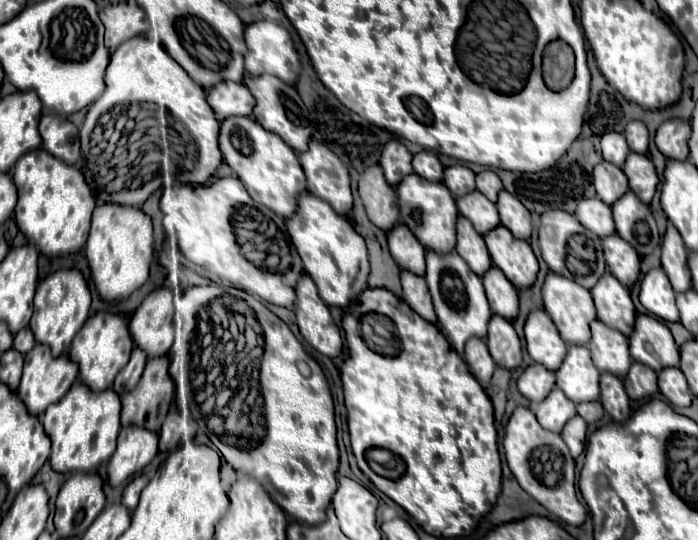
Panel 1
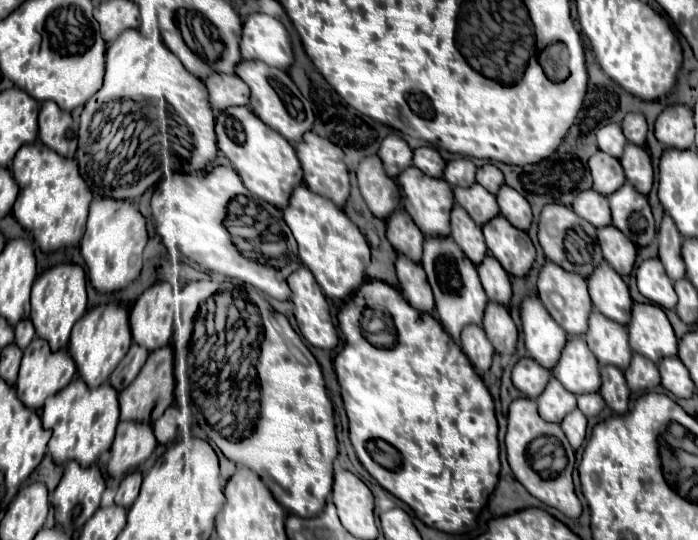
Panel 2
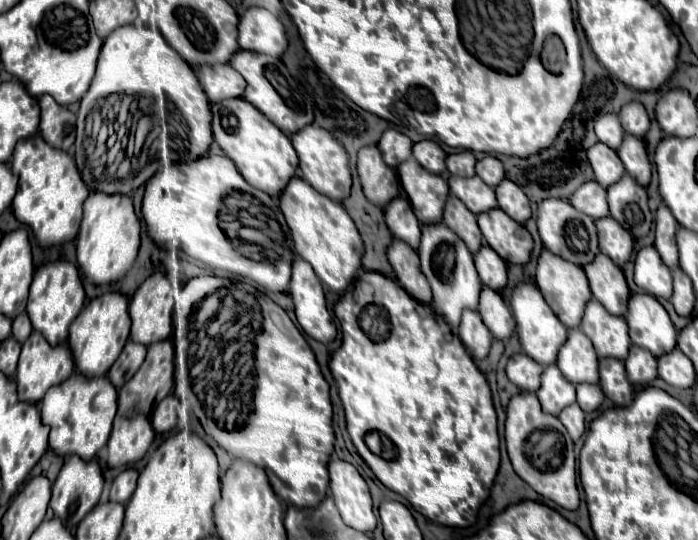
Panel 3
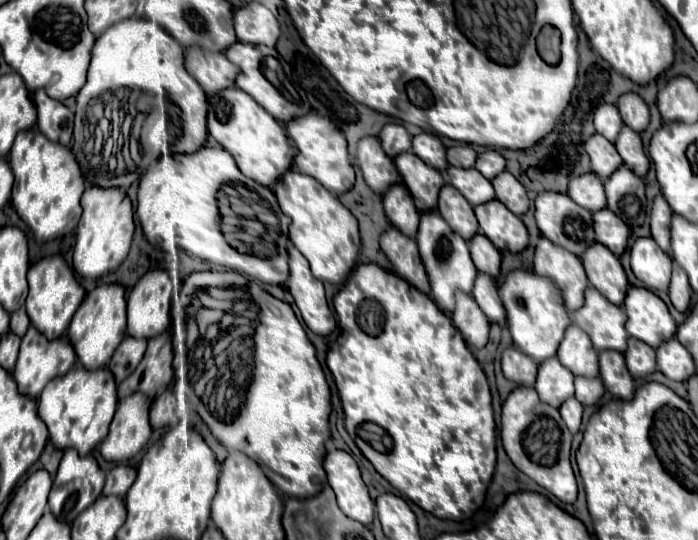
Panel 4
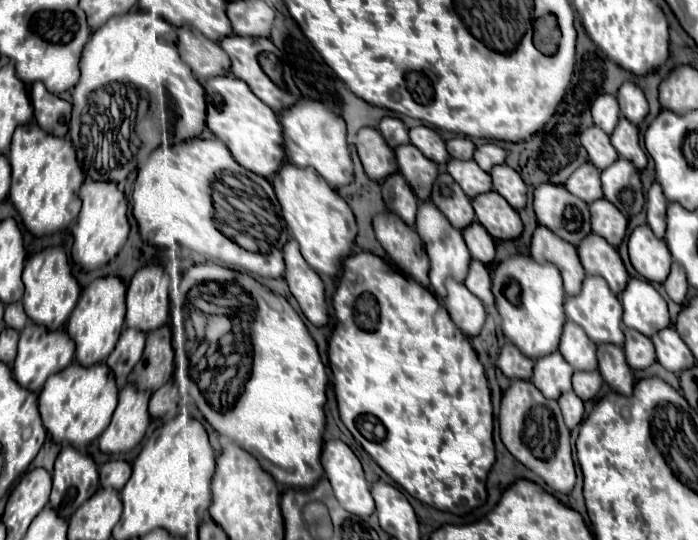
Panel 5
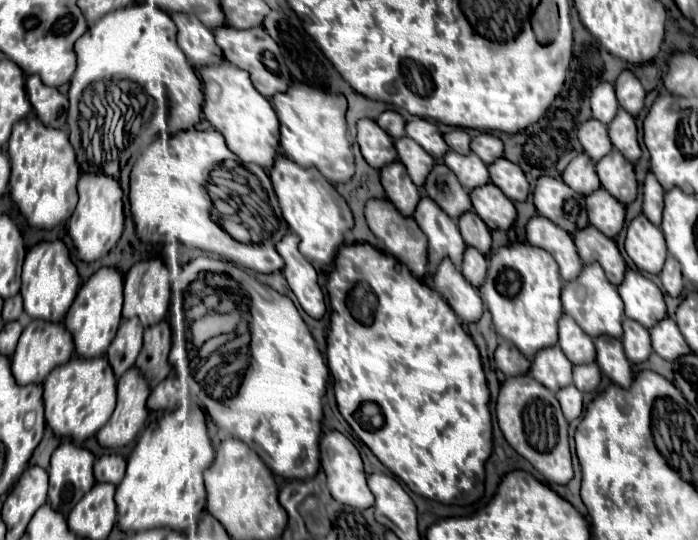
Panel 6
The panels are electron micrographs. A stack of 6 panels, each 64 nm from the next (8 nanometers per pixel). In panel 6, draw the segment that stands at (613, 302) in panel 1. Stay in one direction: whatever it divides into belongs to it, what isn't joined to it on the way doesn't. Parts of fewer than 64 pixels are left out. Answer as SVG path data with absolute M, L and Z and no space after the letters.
M588 224L586 228L582 228L574 234L574 244L576 244L576 250L578 250L582 262L586 262L586 264L600 262L612 284L622 282L626 262L624 262L622 254L618 252L618 246L612 238L608 238L598 228Z

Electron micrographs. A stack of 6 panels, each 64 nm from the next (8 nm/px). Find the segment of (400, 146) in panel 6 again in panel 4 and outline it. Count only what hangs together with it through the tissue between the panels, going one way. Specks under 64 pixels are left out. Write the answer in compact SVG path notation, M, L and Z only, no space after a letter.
M402 152L394 158L394 162L404 186L412 192L416 208L418 210L436 208L436 196L444 184L442 174L436 168L424 164L414 152Z

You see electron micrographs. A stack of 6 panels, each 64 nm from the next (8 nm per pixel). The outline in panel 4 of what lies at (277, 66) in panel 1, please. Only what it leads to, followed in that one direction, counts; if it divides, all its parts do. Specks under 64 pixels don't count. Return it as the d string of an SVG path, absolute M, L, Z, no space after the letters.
M250 2L248 6L232 10L232 18L240 42L274 46L280 36L276 16L260 2Z

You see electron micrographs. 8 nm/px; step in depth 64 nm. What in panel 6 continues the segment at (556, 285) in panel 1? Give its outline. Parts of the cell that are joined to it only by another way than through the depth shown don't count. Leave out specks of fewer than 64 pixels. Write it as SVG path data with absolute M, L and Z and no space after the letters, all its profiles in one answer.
M536 214L526 224L526 238L530 244L548 250L560 266L560 276L564 280L574 280L582 268L582 260L576 252L572 236L548 220L542 214Z

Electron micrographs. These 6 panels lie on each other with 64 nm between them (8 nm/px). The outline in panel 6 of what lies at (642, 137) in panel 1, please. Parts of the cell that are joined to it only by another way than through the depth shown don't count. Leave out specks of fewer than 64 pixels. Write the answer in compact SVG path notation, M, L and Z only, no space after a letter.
M622 70L614 86L616 86L616 96L620 106L628 110L632 116L636 116L642 110L644 96L646 96L646 90L642 88L640 80L630 70Z

